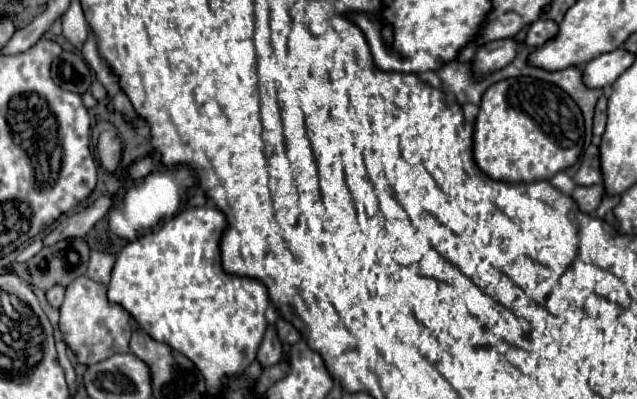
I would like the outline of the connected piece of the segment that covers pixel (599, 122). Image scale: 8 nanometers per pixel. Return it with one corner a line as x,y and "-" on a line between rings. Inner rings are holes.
606,95
598,99
596,113
594,113
594,135
602,135
606,127

